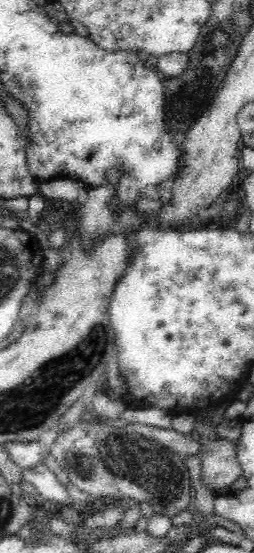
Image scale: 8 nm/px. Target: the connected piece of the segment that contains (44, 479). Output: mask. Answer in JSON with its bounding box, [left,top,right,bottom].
[22,463,75,508]

